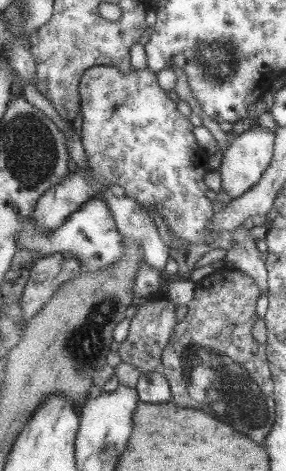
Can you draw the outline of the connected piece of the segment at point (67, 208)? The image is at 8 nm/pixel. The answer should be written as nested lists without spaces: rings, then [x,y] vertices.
[[[95,65],[84,71],[78,85],[82,113],[79,138],[87,156],[87,169],[74,169],[65,174],[61,183],[49,187],[49,190],[37,199],[29,217],[39,233],[55,231],[80,205],[98,197],[99,192],[106,188],[107,184],[111,184],[121,187],[125,192],[124,197],[132,198],[142,207],[149,205],[157,211],[167,229],[181,239],[182,244],[170,246],[173,251],[180,251],[188,258],[189,250],[186,245],[190,248],[192,245],[209,245],[215,241],[216,237],[209,237],[209,220],[215,215],[215,209],[213,203],[205,197],[207,185],[203,183],[203,175],[207,173],[207,155],[195,143],[195,137],[191,133],[193,125],[177,111],[177,105],[173,101],[167,99],[165,103],[165,91],[159,89],[155,79],[155,72],[149,71],[147,67],[121,73],[113,66]]]

